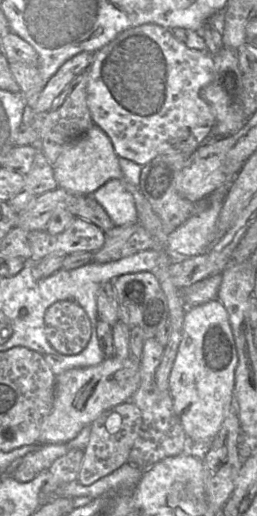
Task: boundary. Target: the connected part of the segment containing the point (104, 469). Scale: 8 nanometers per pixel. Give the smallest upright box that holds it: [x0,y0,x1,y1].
[77,400,140,486]

